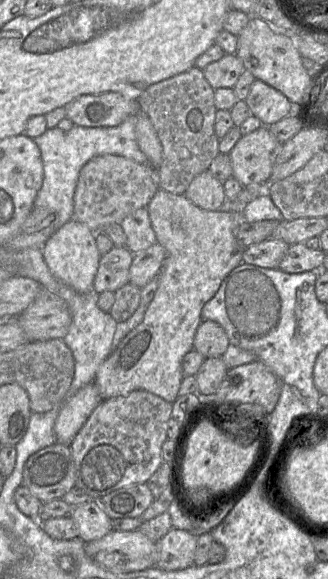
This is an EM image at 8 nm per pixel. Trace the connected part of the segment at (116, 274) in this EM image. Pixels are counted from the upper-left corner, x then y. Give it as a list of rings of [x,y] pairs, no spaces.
[[[113,247],[101,256],[94,278],[93,292],[115,292],[129,282],[129,270],[134,254],[126,247]]]

